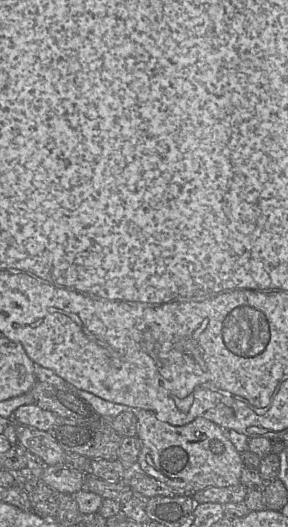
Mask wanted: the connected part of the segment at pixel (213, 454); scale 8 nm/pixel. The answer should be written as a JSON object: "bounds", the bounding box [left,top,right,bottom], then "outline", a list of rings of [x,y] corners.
{"bounds":[134,411,245,495],"outline":[[[134,411],[138,421],[136,436],[141,442],[136,467],[141,472],[173,489],[185,490],[185,495],[193,495],[208,487],[227,487],[241,483],[241,473],[245,467],[241,453],[221,426],[204,417],[197,417],[186,425],[174,426],[159,420],[152,411]]]}

